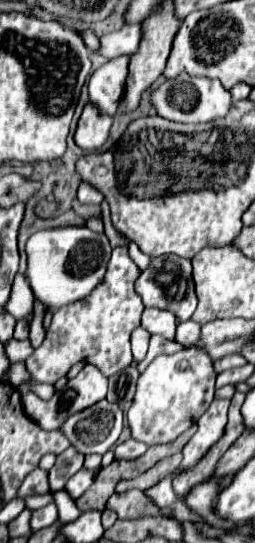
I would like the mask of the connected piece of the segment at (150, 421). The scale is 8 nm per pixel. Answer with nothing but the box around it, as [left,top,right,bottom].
[127,349,215,445]

